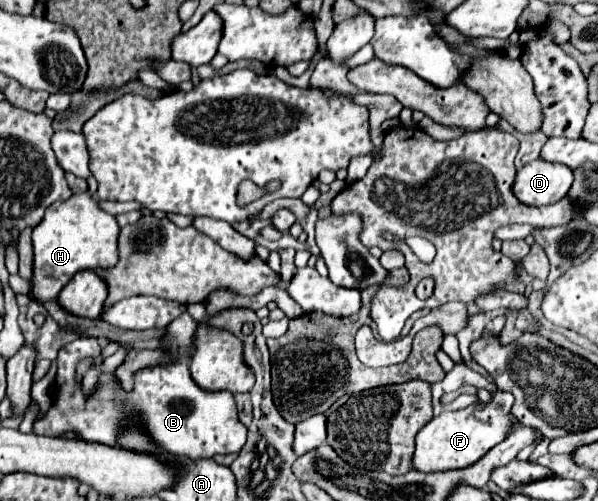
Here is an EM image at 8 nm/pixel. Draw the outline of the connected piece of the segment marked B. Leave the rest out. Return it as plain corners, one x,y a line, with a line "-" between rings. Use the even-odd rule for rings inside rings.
187,312
181,318
173,320
173,324
169,324
165,328
165,334
161,338
163,340
163,354
171,356
173,362
137,370
131,392
121,388
115,372
103,372
103,374
99,374
99,382
97,382
95,390
85,394
81,390
83,382
77,378
77,364
81,360
85,360
85,358
91,358
93,360
91,368
103,366
101,348
97,344
97,338
87,338
87,336
81,336
81,338
65,344
65,348
61,348
61,352
57,356
55,396
51,398
49,410
41,418
37,418
33,422
33,432
43,434
43,436
63,436
67,432
73,432
73,434
77,434
77,436
81,436
85,440
93,440
93,442
101,442
101,444
115,444
117,438
121,436
121,432
129,424
135,422
135,424
141,426
143,434
149,436
153,440
153,444
157,448
161,448
163,452
167,452
167,454
199,460
199,458
213,458
215,454
239,452
245,446
247,428
239,422
237,404
235,404
233,394
231,392
201,392
201,388
197,388
197,384
193,384
193,378
189,376
189,356
191,356
191,342
193,342
195,328
197,328
197,322

